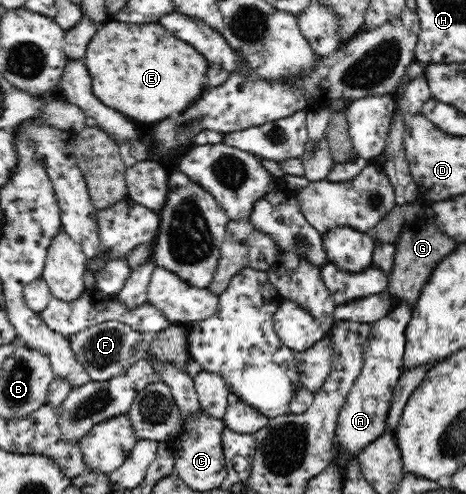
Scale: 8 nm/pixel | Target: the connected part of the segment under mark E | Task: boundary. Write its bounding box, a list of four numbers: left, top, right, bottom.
[84,20,211,121]

